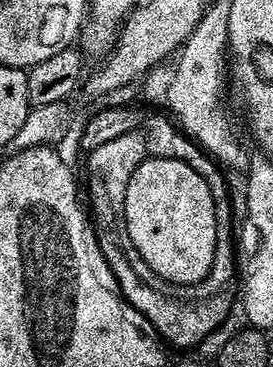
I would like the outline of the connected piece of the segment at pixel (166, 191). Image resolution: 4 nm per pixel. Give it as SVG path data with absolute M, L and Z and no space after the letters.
M145 158L132 174L128 182L128 192L124 196L126 209L127 232L125 237L134 245L133 253L142 257L141 265L151 270L158 278L171 282L174 286L185 288L196 285L208 276L212 268L213 256L216 253L216 208L212 200L212 192L208 184L204 184L204 176L196 172L184 160L175 158Z

